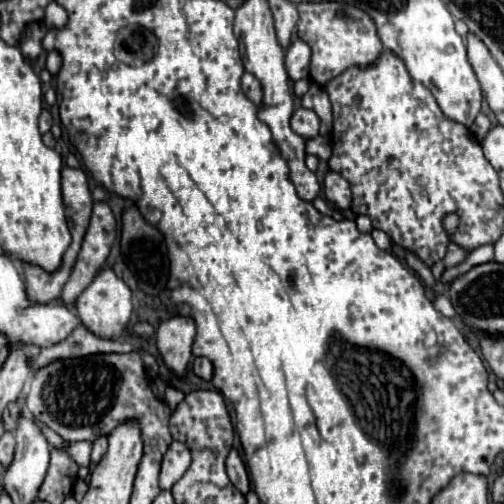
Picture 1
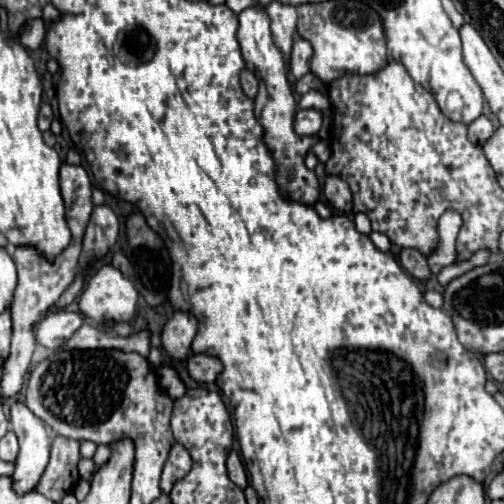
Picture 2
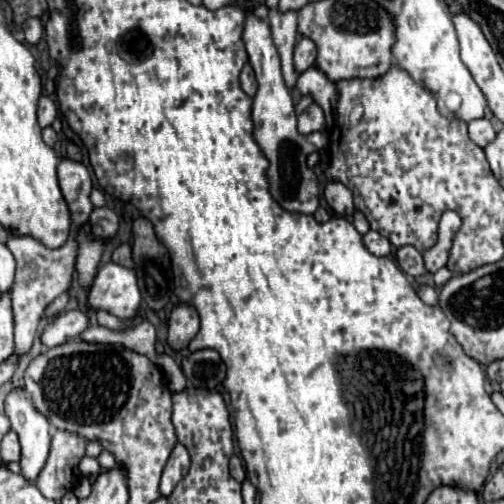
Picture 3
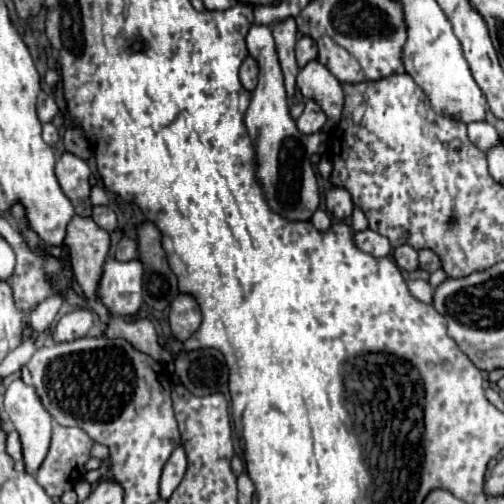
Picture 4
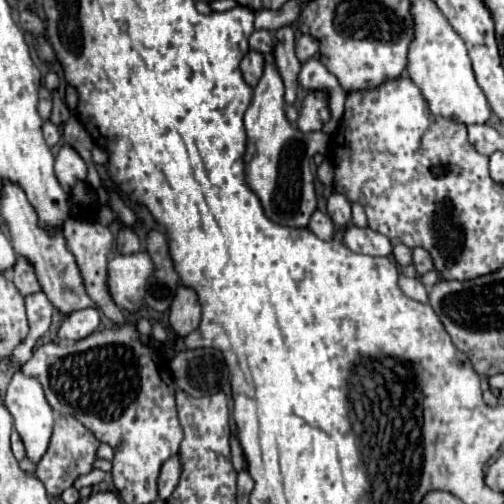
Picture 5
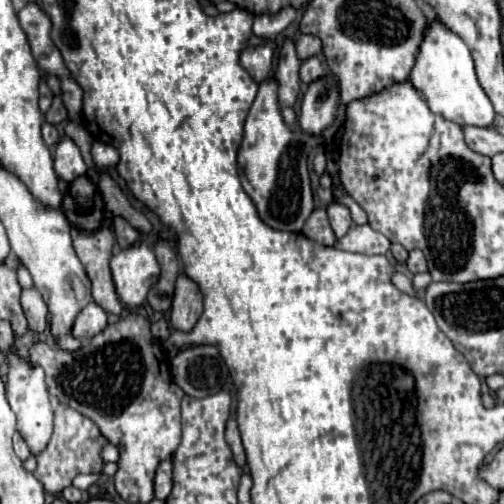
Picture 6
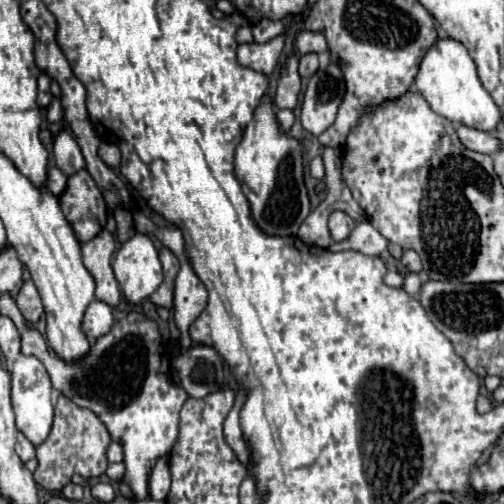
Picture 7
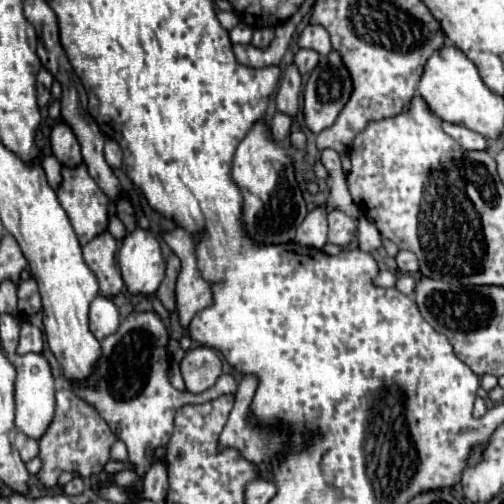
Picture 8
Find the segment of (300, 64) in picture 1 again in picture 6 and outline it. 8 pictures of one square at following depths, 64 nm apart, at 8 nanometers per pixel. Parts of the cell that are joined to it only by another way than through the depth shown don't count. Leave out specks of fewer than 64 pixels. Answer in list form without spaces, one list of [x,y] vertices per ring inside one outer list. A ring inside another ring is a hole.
[[[300,34],[296,38],[296,52],[298,52],[298,58],[300,60],[306,60],[310,56],[318,56],[322,52],[320,38],[310,36],[310,34]]]

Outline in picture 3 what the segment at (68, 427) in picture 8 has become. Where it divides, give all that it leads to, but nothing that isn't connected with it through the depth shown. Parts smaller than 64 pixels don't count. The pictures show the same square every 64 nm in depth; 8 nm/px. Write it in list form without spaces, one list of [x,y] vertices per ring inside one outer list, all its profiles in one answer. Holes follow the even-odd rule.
[[[58,430],[52,436],[50,456],[36,480],[38,490],[46,498],[58,502],[68,490],[74,488],[76,482],[74,470],[78,470],[78,462],[84,456],[84,444],[86,444],[84,438],[70,432]]]

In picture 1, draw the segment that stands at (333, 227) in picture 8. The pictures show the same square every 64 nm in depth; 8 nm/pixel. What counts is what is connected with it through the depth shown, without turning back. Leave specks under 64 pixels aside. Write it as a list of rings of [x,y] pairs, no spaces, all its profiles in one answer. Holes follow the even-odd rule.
[[[328,172],[324,178],[324,194],[330,202],[336,204],[336,208],[346,210],[350,208],[352,194],[350,194],[350,184],[338,174],[338,172]]]

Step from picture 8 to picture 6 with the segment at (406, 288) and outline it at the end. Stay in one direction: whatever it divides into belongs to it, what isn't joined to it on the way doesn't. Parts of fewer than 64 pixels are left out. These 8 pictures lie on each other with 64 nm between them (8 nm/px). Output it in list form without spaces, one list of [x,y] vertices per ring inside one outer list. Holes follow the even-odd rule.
[[[429,272],[416,274],[412,279],[412,285],[418,294],[424,293],[426,287],[432,282]]]

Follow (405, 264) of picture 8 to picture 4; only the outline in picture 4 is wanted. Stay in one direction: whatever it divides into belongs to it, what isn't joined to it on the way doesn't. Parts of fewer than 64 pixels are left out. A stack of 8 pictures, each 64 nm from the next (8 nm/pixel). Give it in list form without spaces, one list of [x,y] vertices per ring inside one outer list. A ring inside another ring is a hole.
[[[420,250],[420,268],[426,272],[434,272],[440,268],[440,256],[432,250]]]

